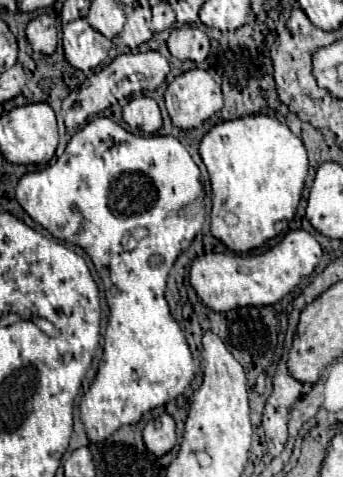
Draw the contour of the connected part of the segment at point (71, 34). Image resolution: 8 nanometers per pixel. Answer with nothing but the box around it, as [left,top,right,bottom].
[63,18,111,72]

